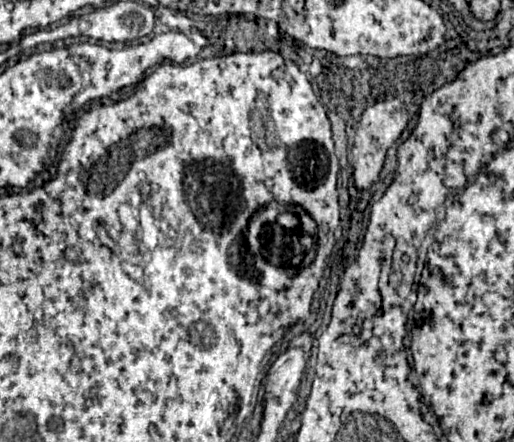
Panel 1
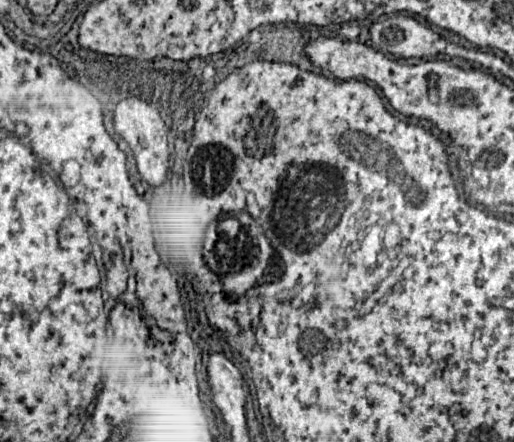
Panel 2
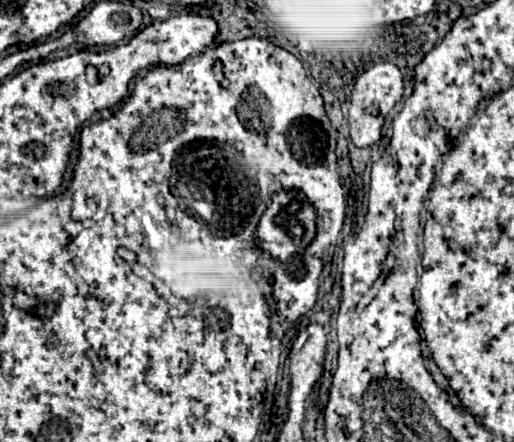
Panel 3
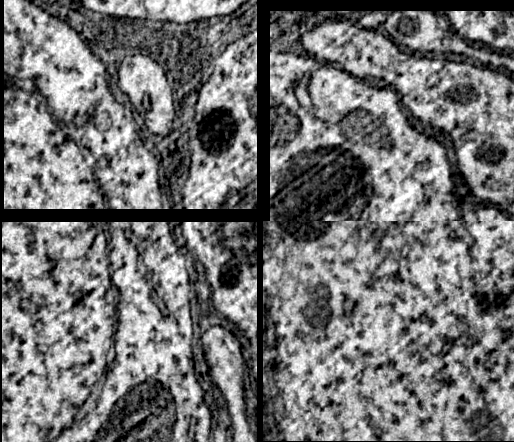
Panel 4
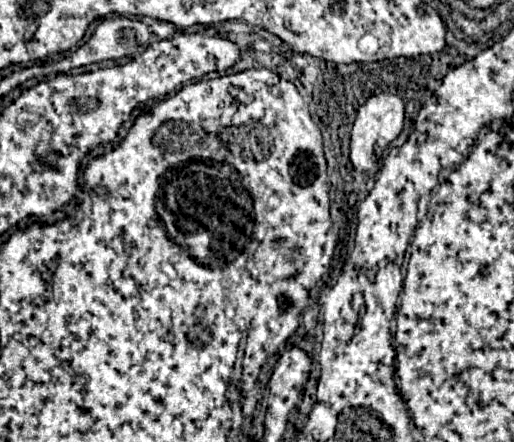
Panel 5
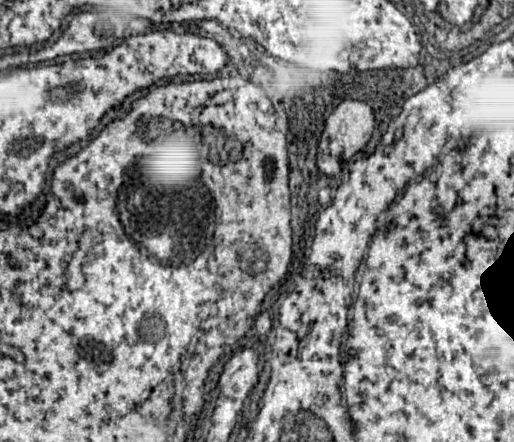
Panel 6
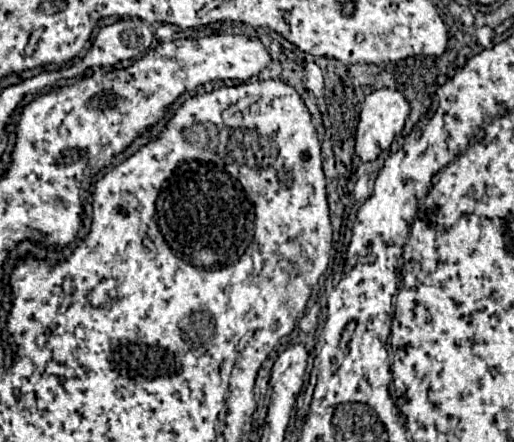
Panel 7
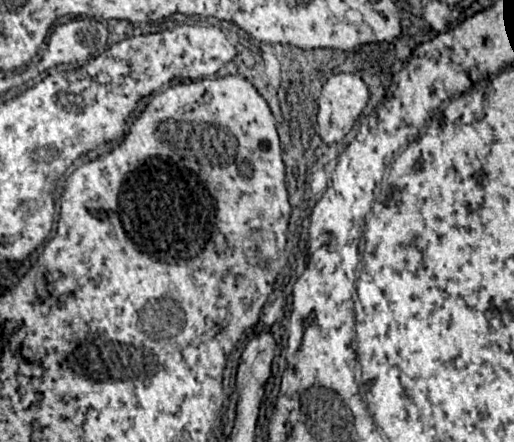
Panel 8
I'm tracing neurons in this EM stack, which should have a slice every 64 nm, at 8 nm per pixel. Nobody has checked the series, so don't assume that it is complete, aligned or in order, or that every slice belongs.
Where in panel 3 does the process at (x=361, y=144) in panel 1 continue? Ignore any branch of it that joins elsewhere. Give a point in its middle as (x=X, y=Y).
(x=378, y=90)

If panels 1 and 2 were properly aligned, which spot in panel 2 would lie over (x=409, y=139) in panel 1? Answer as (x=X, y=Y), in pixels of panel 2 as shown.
(x=113, y=139)

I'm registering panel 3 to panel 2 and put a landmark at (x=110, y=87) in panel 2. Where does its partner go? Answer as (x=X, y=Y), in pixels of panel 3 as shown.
(x=402, y=52)

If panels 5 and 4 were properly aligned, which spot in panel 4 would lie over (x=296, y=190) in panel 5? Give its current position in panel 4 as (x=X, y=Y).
(x=223, y=152)

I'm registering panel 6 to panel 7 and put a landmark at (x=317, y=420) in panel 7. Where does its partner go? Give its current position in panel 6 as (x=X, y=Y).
(x=263, y=424)

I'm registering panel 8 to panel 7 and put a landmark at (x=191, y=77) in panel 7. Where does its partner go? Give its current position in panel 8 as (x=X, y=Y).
(x=147, y=72)

